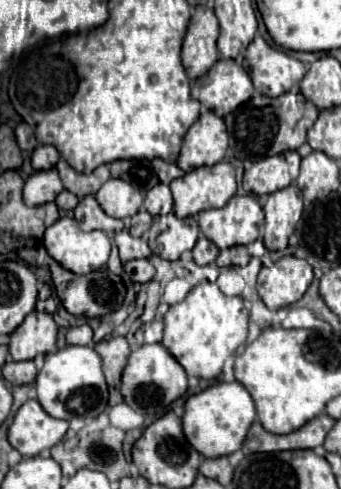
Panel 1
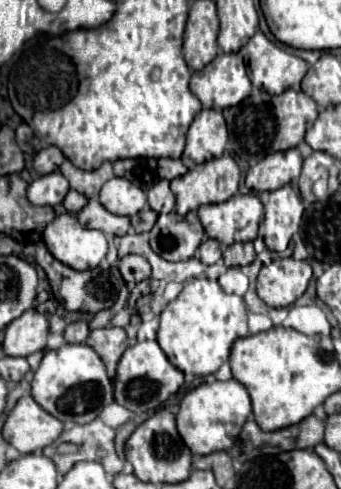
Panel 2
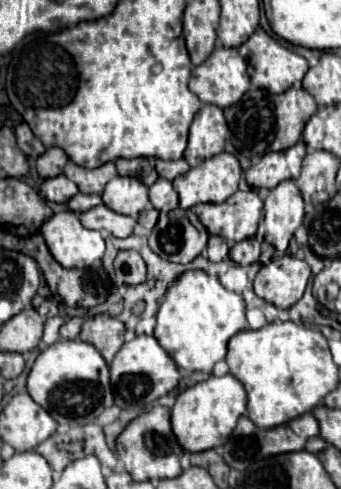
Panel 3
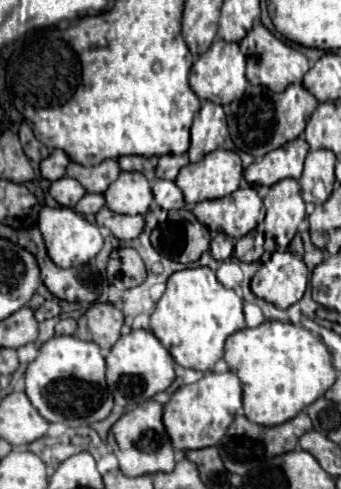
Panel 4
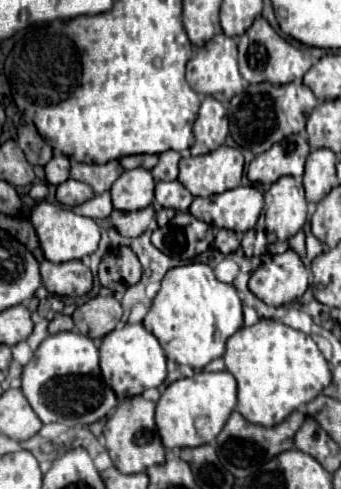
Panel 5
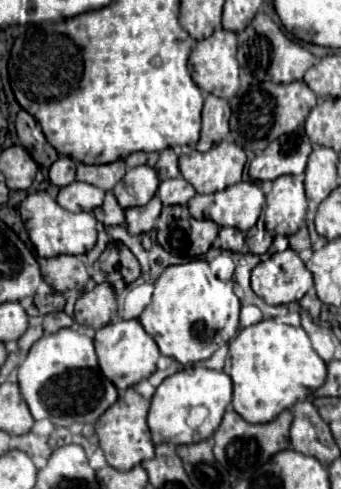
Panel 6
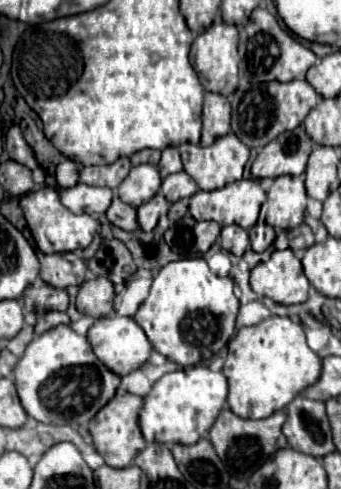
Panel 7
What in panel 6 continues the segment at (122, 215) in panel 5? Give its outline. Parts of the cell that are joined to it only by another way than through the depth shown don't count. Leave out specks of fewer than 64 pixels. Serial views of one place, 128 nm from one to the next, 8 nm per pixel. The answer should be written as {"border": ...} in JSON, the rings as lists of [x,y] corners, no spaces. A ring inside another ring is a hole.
{"border":[[[154,196],[146,206],[140,206],[140,208],[128,208],[124,214],[126,214],[126,230],[128,234],[144,234],[144,232],[150,232],[154,228],[154,220],[158,218],[162,210],[162,204],[160,204],[160,198]]]}

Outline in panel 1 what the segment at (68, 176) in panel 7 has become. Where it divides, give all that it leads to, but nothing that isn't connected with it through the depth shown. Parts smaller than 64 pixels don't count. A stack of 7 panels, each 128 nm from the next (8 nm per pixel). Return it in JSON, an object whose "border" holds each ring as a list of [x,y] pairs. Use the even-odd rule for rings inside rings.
{"border":[[[38,146],[32,152],[32,166],[34,166],[34,170],[48,170],[48,168],[56,166],[58,158],[60,158],[60,154],[54,146]]]}

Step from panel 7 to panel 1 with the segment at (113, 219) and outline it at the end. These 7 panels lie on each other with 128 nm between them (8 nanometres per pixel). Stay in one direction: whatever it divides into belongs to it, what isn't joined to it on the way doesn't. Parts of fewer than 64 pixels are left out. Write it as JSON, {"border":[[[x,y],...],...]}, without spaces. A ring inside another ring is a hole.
{"border":[[[62,190],[58,196],[56,196],[56,206],[58,208],[62,208],[62,210],[74,210],[76,208],[76,204],[78,204],[78,198],[72,194],[72,192],[68,192],[68,190]]]}

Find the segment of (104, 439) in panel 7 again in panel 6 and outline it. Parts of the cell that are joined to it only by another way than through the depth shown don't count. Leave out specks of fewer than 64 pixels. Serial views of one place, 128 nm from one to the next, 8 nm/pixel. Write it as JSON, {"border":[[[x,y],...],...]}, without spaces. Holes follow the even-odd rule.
{"border":[[[128,388],[120,392],[116,404],[112,404],[112,408],[108,408],[108,412],[104,412],[104,416],[100,416],[100,420],[96,422],[100,448],[104,450],[106,460],[112,468],[126,472],[138,466],[142,460],[150,460],[154,456],[154,444],[146,424],[148,408],[150,408],[150,402],[142,398],[138,392],[134,392],[132,388]]]}

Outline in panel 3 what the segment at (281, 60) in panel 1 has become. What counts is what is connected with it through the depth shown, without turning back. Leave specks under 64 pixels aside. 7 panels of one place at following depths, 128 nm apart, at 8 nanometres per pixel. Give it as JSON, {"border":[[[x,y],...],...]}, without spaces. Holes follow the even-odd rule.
{"border":[[[258,28],[258,30],[238,48],[238,52],[244,56],[244,60],[246,60],[246,64],[248,64],[248,74],[250,74],[252,84],[258,86],[258,88],[264,88],[264,90],[268,90],[268,92],[272,92],[272,94],[282,94],[282,92],[286,92],[288,88],[292,88],[294,84],[302,82],[302,78],[304,78],[304,74],[306,74],[306,70],[308,70],[308,62],[306,62],[300,54],[296,54],[296,52],[288,50],[286,46],[282,46],[280,42],[276,42],[276,40],[274,40],[272,36],[268,36],[262,28]]]}

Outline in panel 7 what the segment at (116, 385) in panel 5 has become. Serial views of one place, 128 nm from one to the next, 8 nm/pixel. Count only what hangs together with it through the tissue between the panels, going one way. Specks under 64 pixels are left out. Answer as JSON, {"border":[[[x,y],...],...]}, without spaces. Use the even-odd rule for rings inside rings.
{"border":[[[104,316],[96,320],[94,326],[88,330],[88,340],[98,360],[120,378],[130,374],[132,370],[138,370],[150,358],[152,352],[152,344],[146,338],[144,330],[132,318],[122,318],[122,316]]]}

